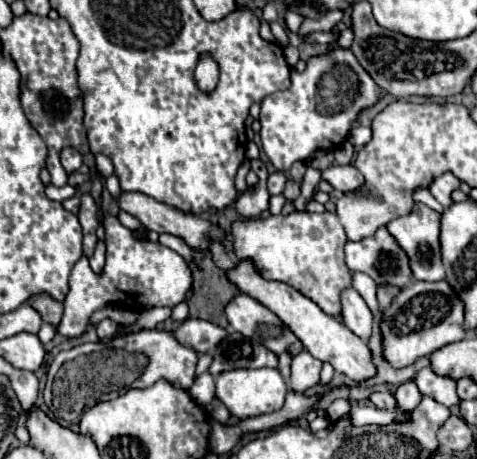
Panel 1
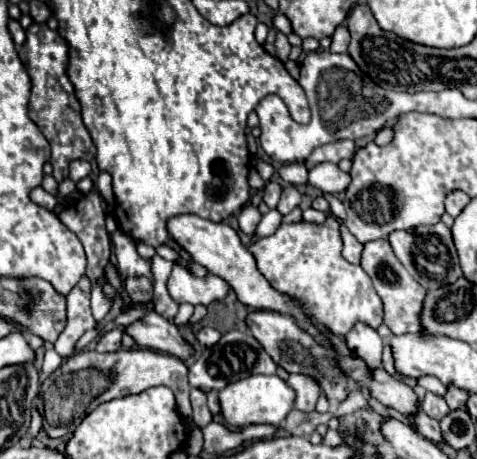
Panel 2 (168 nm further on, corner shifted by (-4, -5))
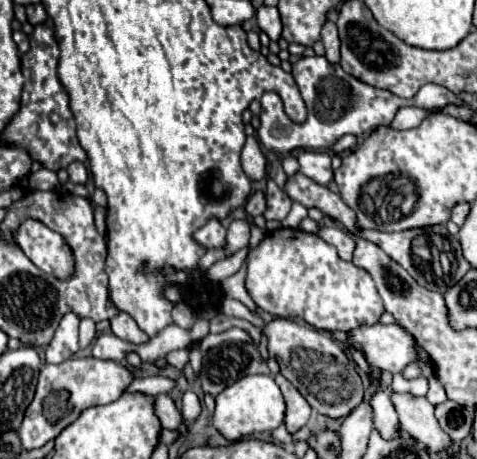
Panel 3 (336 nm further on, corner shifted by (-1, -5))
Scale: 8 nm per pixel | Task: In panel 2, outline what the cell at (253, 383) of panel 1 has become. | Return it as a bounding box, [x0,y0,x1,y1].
[220,375,296,427]

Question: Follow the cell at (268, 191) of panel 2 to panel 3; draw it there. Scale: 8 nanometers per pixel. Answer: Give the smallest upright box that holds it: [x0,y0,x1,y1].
[245,193,265,217]

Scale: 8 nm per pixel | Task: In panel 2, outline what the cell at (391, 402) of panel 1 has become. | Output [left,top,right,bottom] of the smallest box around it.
[408,409,442,443]

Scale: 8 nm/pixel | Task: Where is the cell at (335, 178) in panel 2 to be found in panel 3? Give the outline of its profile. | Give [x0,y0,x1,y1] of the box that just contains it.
[297,151,333,185]

